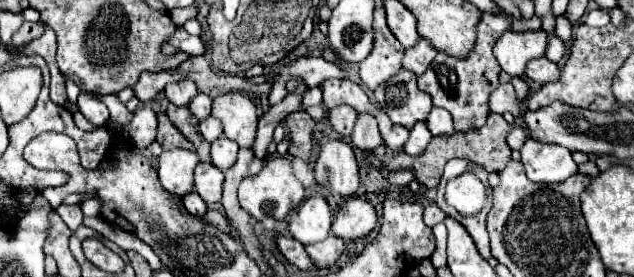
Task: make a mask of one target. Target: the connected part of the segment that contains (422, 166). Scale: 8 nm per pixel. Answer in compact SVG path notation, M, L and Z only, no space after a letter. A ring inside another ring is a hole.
M490 114L486 126L484 128L478 128L474 132L454 132L450 136L434 136L430 140L428 148L420 156L412 158L414 160L412 162L412 168L414 168L416 180L420 184L424 184L426 188L438 188L440 178L442 178L442 172L444 172L444 166L452 158L464 158L464 160L468 160L472 164L482 166L488 172L500 172L506 166L506 162L510 160L510 152L512 150L520 150L520 146L524 144L526 138L528 136L526 136L526 132L524 132L522 126L512 124L512 128L510 128L510 124L504 120L504 116ZM508 130L510 130L510 134L508 134ZM506 136L508 136L508 142L506 142Z

